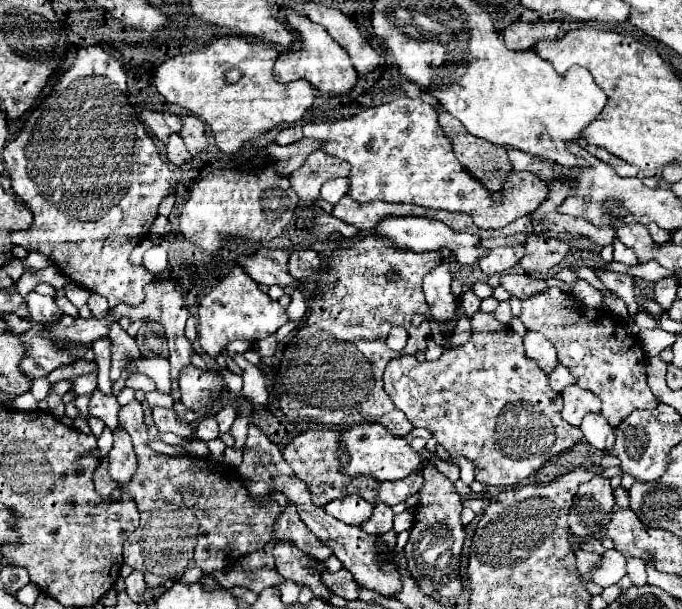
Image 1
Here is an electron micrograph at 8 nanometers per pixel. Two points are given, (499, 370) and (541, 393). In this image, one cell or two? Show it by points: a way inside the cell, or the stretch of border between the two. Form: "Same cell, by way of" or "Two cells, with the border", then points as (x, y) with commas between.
Same cell, by way of (516, 377), (521, 393)

